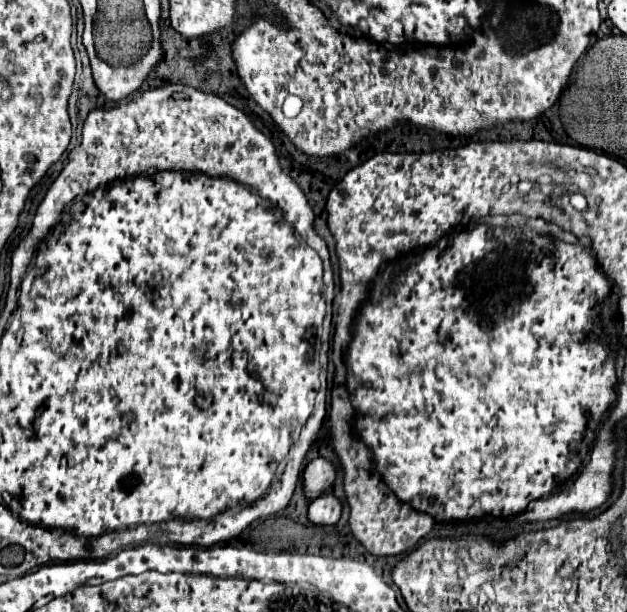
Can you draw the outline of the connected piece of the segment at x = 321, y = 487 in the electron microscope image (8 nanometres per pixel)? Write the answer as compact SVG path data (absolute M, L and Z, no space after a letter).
M314 459L306 465L304 473L302 473L302 485L304 485L304 497L308 501L320 497L332 483L334 483L336 471L334 465L328 459Z

